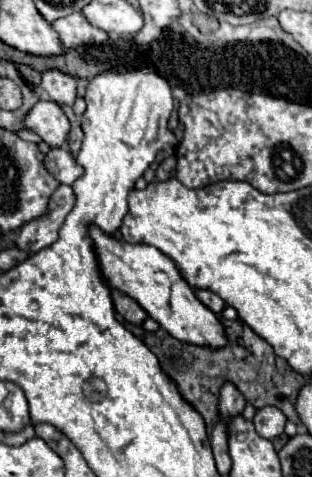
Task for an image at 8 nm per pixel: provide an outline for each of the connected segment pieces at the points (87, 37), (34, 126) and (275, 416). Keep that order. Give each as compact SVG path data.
M80 12L54 20L52 28L58 32L60 42L66 50L82 46L82 44L102 44L104 40L108 40L108 34L92 26Z
M40 100L26 116L26 128L40 134L52 148L62 146L70 132L70 122L60 104L52 100Z
M266 406L266 408L260 408L254 416L254 426L256 426L256 432L264 438L276 438L284 432L284 426L286 426L286 416L280 408L274 408L274 406Z

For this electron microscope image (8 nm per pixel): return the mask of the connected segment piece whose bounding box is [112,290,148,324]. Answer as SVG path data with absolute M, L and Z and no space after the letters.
M112 290L112 300L114 300L114 308L118 314L124 316L124 320L132 322L132 324L142 324L146 320L146 310L136 302L132 300L130 296L126 296L124 292L120 290Z

